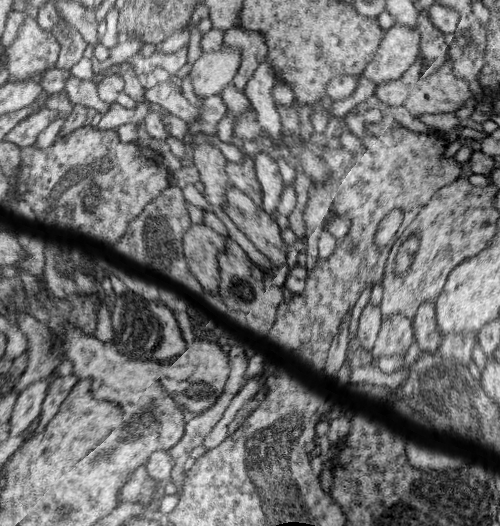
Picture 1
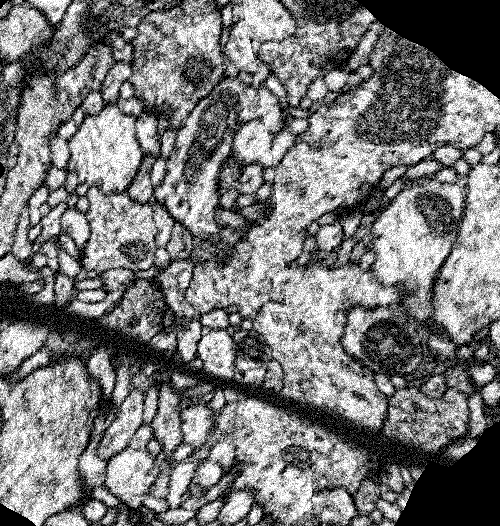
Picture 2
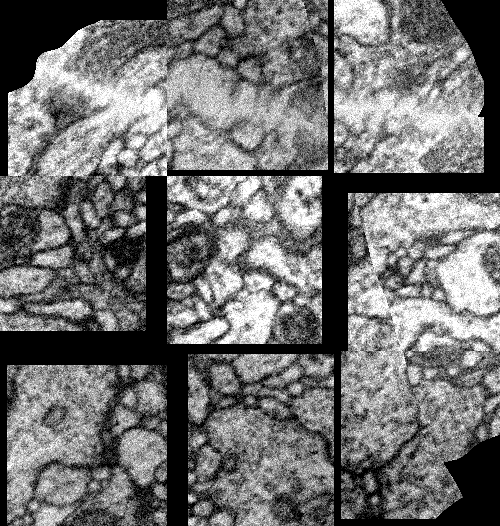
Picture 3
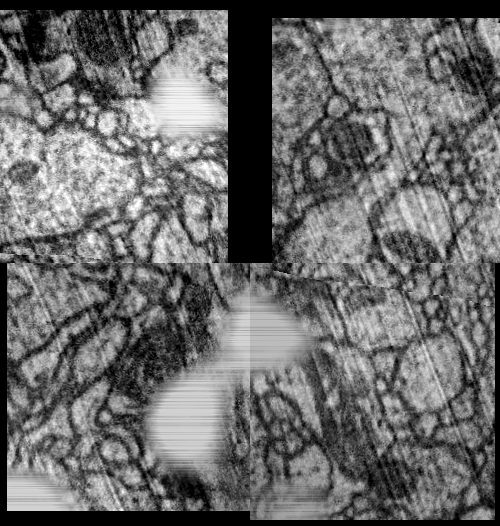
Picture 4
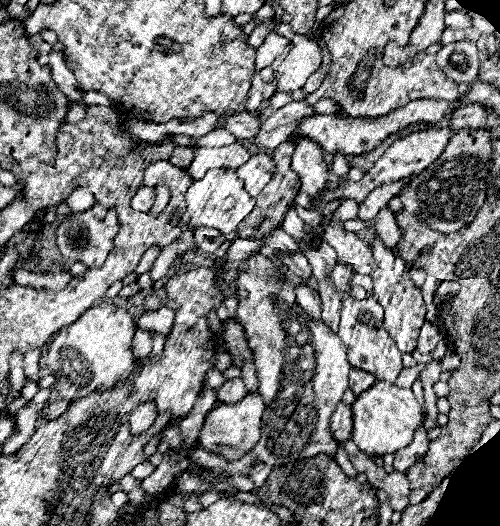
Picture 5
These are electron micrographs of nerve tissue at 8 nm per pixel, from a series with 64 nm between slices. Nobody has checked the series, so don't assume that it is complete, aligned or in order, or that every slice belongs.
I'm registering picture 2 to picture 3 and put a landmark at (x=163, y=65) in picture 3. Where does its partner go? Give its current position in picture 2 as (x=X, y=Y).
(x=56, y=112)

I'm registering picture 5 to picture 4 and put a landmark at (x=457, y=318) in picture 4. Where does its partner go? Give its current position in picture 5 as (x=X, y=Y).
(x=430, y=384)

